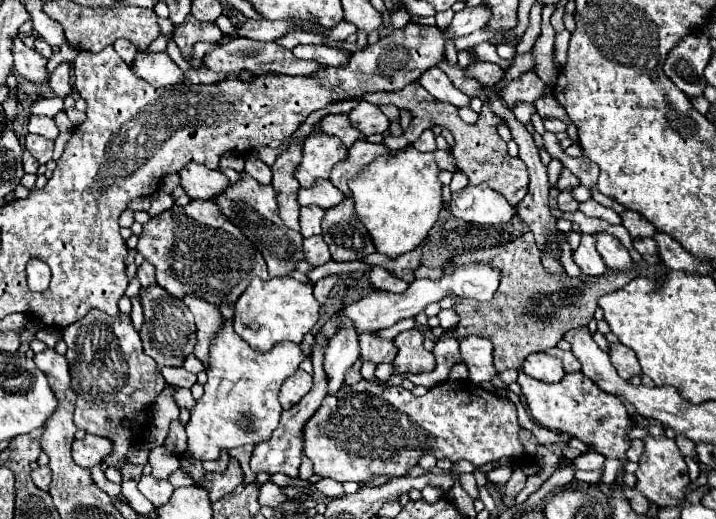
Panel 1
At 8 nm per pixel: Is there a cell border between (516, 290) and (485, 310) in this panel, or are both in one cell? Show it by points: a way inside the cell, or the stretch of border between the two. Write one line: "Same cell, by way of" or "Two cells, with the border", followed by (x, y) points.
Same cell, by way of (506, 304)

